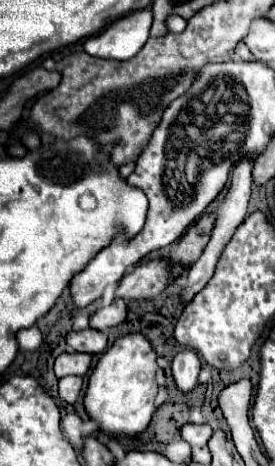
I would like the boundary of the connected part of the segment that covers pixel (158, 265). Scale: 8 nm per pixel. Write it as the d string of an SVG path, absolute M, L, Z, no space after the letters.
M151 260L147 264L135 266L129 274L125 274L119 282L119 288L115 290L115 300L141 300L141 298L155 298L161 290L167 288L171 282L171 276L181 274L181 268L169 268L169 264L161 260Z

